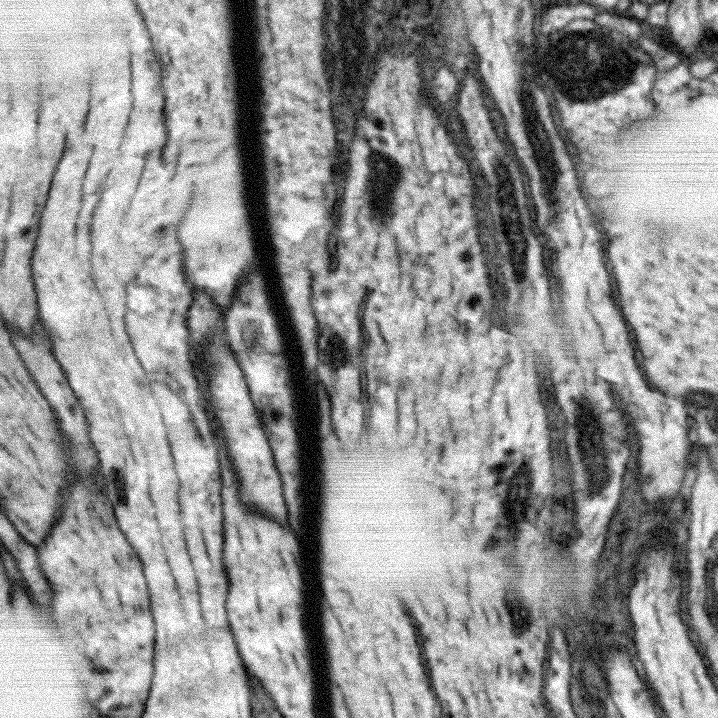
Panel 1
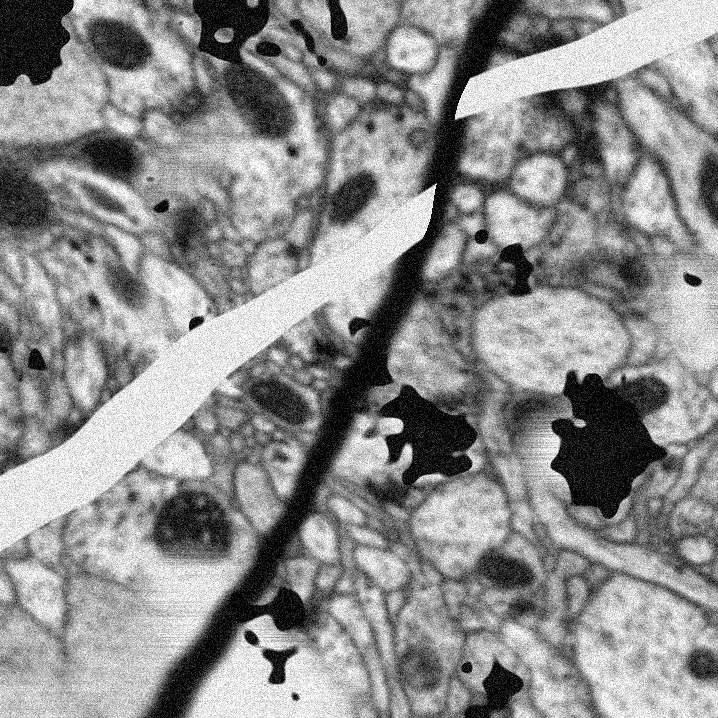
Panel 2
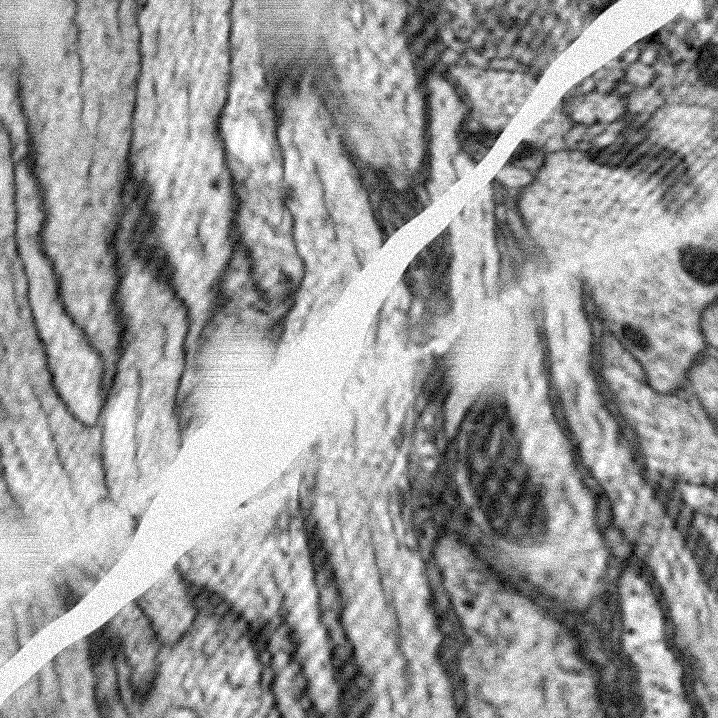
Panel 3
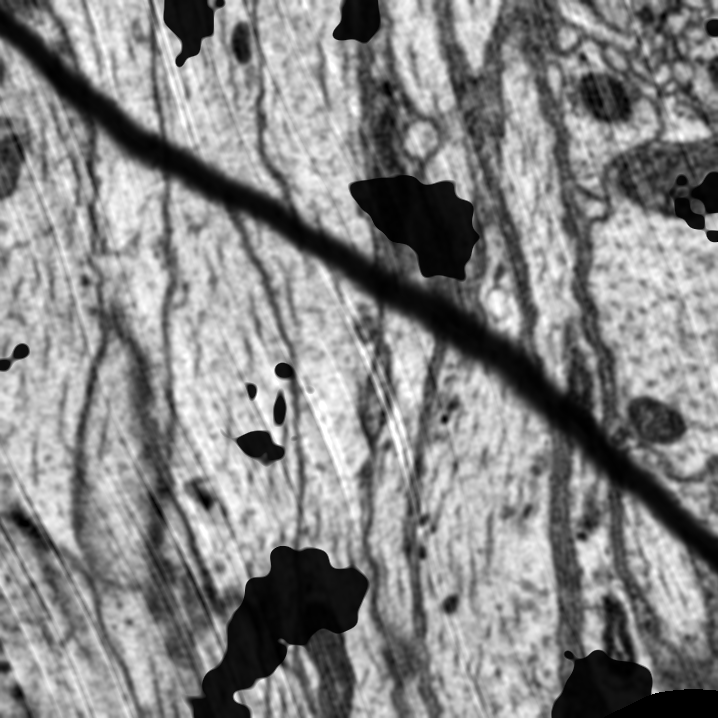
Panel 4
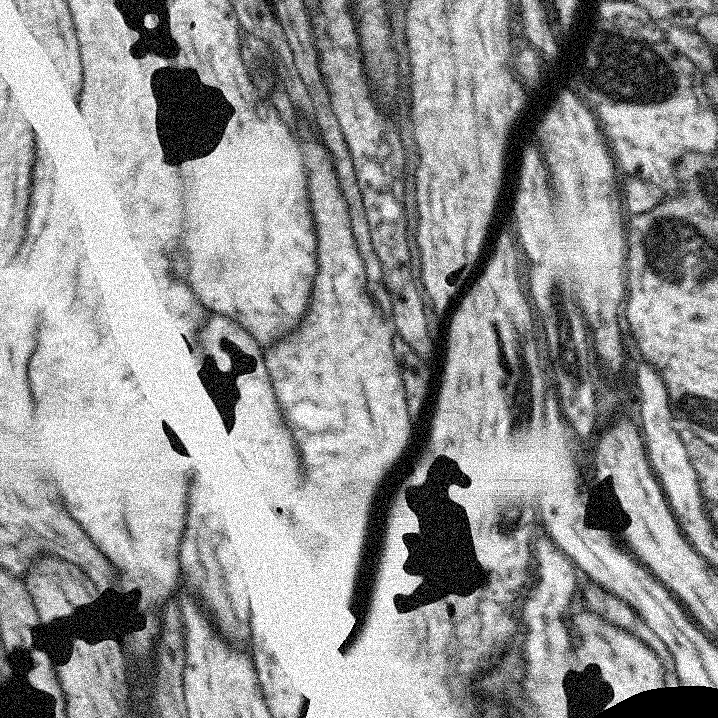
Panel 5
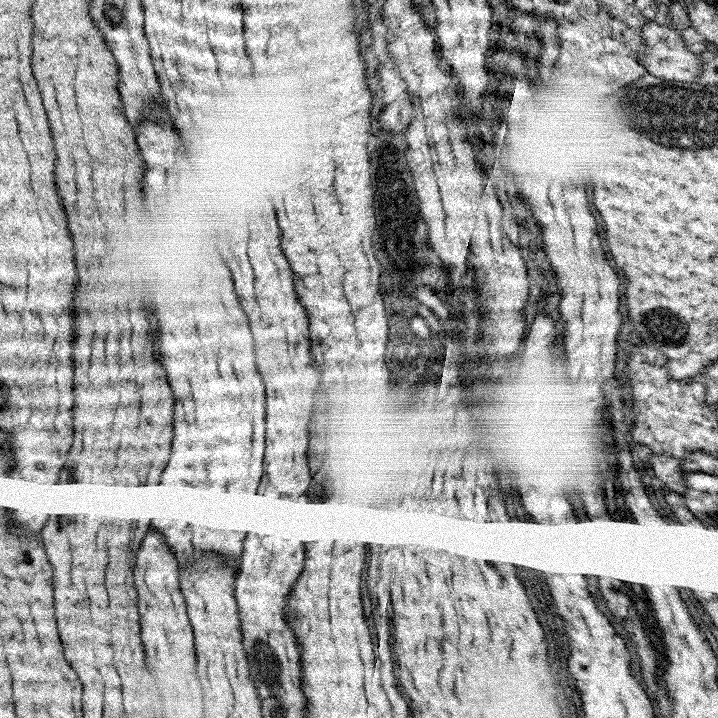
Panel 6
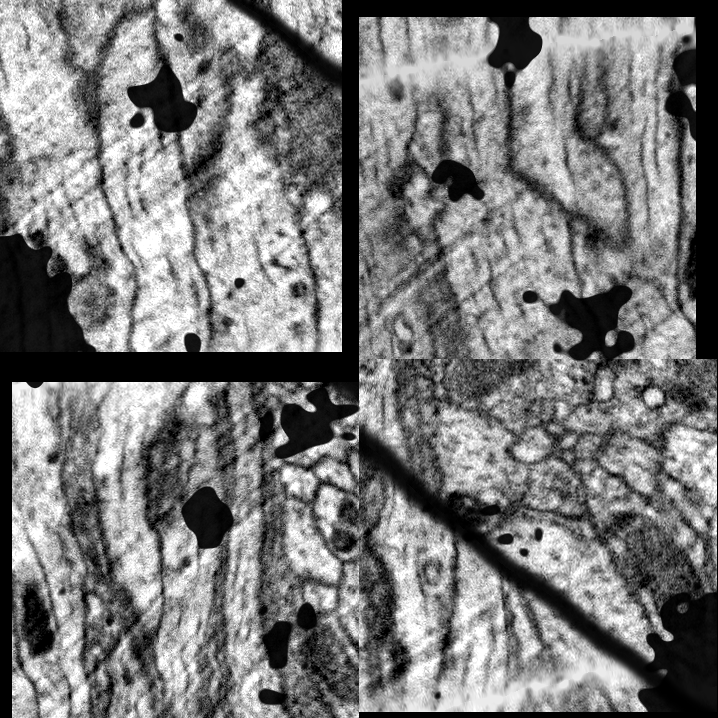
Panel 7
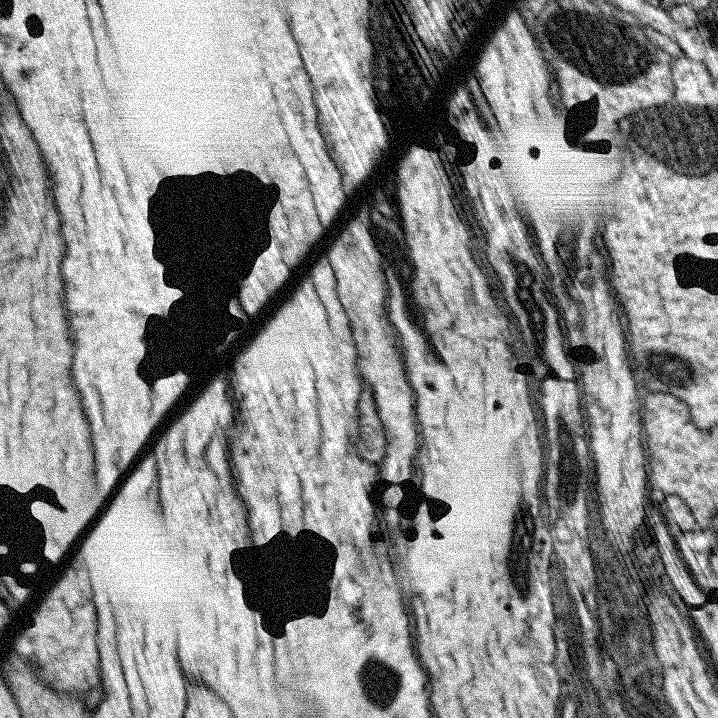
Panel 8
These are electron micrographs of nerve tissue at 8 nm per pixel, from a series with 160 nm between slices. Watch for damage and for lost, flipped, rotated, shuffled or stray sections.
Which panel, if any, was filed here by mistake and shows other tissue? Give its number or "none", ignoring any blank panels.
2

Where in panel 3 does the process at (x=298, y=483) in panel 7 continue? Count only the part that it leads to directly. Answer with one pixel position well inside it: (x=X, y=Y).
(x=701, y=500)

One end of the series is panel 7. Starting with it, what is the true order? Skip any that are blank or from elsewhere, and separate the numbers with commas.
7, 3, 6, 4, 8, 1, 5

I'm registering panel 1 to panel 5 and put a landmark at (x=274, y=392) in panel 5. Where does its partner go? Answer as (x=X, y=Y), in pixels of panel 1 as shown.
(x=264, y=401)

